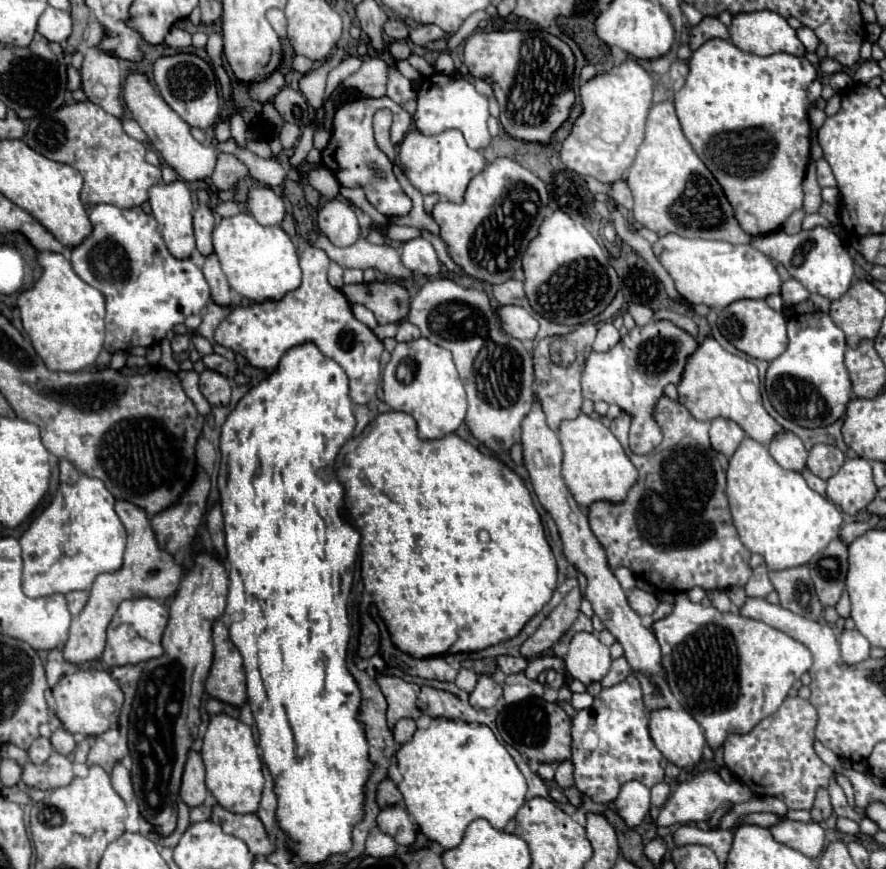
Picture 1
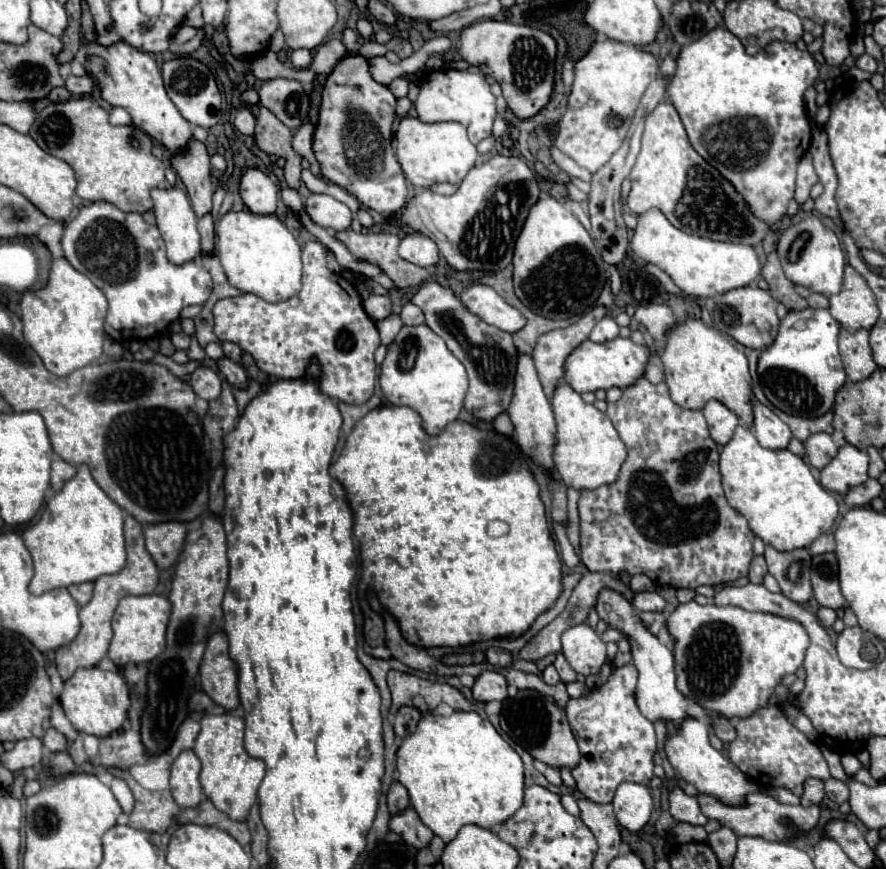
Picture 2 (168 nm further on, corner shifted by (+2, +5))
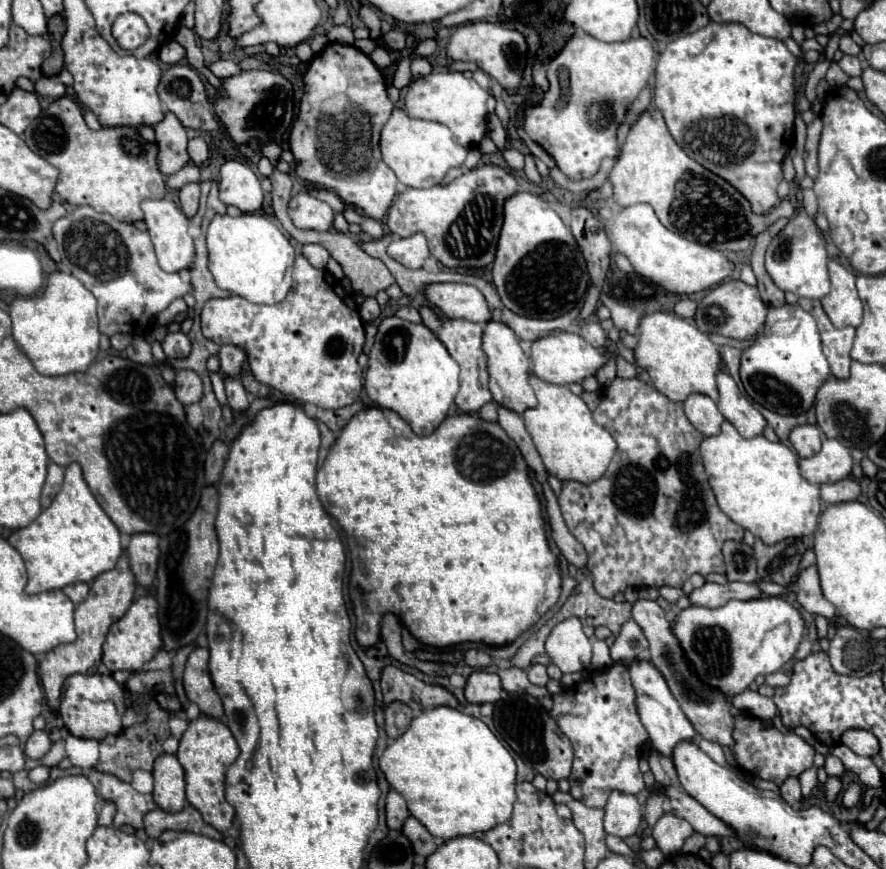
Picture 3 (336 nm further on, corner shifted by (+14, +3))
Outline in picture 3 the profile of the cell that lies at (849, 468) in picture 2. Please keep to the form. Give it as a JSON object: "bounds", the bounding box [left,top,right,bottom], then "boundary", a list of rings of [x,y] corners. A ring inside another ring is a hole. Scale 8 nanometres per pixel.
{"bounds":[800,439,852,485],"boundary":[[[826,439],[820,453],[810,459],[800,459],[800,473],[806,481],[816,485],[836,483],[852,475],[852,465],[850,449],[836,439]]]}

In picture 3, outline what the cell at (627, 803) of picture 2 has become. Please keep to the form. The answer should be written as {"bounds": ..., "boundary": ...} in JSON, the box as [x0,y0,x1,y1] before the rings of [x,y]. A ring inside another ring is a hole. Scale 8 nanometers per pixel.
{"bounds":[604,791,642,839],"boundary":[[[612,791],[604,809],[606,809],[604,815],[606,833],[626,839],[638,831],[642,821],[642,807],[634,795]]]}

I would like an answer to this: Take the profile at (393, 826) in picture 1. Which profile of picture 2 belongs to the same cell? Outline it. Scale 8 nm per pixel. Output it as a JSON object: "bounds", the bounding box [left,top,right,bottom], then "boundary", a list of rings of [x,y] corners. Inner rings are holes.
{"bounds":[390,807,434,849],"boundary":[[[408,807],[402,815],[396,815],[390,819],[390,829],[400,835],[408,845],[416,847],[416,849],[424,849],[428,847],[428,843],[432,841],[434,833],[422,823],[422,819],[418,817],[418,813]]]}

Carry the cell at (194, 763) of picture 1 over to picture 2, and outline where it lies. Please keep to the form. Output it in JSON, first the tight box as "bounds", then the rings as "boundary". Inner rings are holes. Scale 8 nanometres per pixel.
{"bounds":[170,751,202,809],"boundary":[[[182,751],[172,763],[172,773],[170,773],[170,791],[174,801],[182,809],[196,807],[202,799],[202,787],[198,775],[200,775],[198,757],[194,755],[194,751]]]}

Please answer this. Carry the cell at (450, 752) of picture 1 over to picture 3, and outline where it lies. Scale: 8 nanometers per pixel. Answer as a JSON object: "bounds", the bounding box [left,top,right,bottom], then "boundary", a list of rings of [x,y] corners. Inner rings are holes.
{"bounds":[380,707,516,841],"boundary":[[[434,707],[412,719],[410,729],[400,735],[380,757],[380,769],[386,781],[408,803],[408,811],[416,817],[432,837],[448,841],[456,835],[474,835],[508,821],[516,801],[516,763],[496,735],[476,717],[464,715],[452,707]]]}

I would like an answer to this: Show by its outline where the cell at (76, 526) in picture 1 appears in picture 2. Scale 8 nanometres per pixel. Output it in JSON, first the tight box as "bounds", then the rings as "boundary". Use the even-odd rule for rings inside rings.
{"bounds":[22,465,126,595],"boundary":[[[80,465],[76,477],[46,503],[38,523],[28,527],[22,539],[34,561],[34,577],[28,587],[32,595],[96,581],[100,575],[118,573],[126,565],[124,511],[96,485],[86,465]]]}

